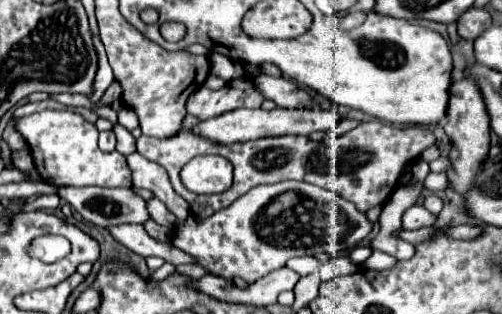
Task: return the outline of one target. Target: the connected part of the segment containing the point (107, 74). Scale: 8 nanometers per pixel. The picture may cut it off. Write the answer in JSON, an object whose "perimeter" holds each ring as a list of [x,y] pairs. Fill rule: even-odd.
{"perimeter":[[[92,33],[93,45],[97,49],[97,57],[99,57],[99,65],[97,65],[97,75],[95,75],[95,83],[93,83],[93,93],[91,93],[91,103],[99,103],[103,93],[107,91],[107,87],[113,83],[113,71],[107,63],[107,55],[103,51],[103,45],[98,37]]]}

